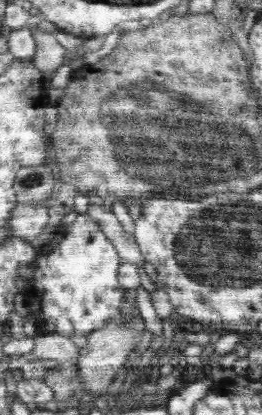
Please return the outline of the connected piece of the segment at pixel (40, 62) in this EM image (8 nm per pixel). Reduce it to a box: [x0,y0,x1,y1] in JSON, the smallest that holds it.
[30,26,67,90]

